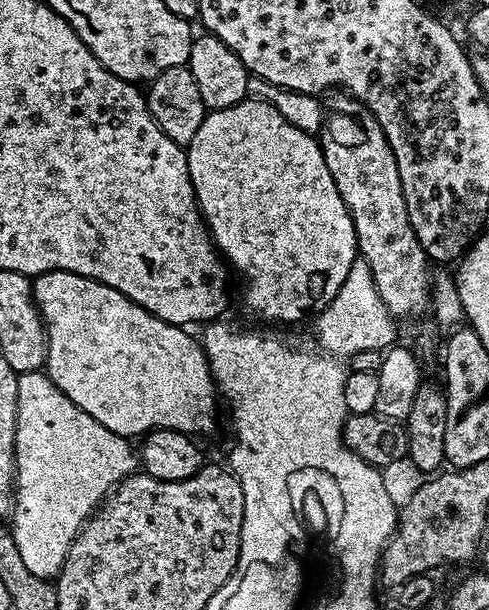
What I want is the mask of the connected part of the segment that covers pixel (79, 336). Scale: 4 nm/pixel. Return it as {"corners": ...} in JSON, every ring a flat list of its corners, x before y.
{"corners":[[53,269,39,273,33,278,32,288,38,314,46,326,44,372,80,411,88,411,96,423,127,439,141,438,151,429,171,429,187,435,213,431,218,421,220,397,206,352,195,338,193,341,186,334,189,332,183,326,168,323,120,291,72,271]]}

